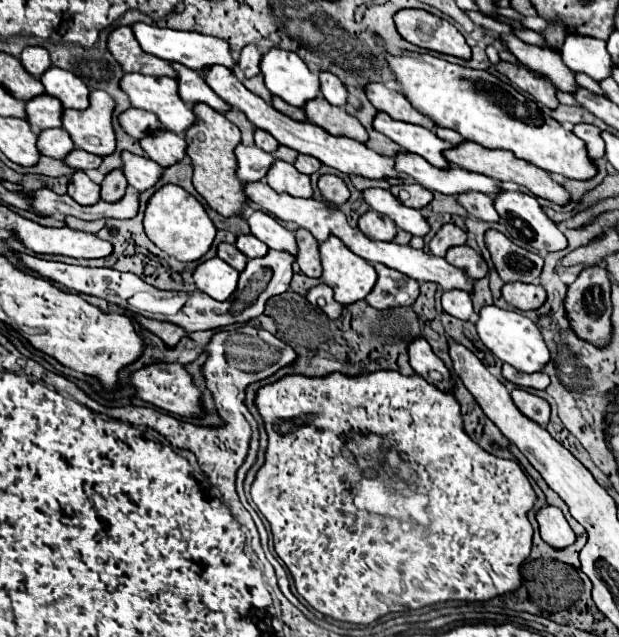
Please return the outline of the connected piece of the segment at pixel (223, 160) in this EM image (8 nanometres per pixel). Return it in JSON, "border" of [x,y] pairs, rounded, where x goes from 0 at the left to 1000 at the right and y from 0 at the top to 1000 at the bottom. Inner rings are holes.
{"border":[[[313,162],[310,165],[317,193],[300,203],[300,240],[310,250],[313,259],[313,294],[317,300],[333,312],[336,325],[352,331],[362,341],[375,341],[388,334],[397,306],[394,306],[394,290],[381,278],[381,246],[378,246],[378,231],[388,224],[388,203],[372,193],[355,174],[346,174],[333,162]]]}

